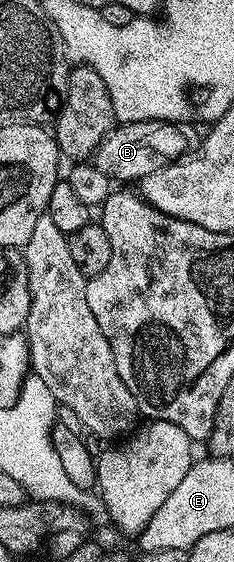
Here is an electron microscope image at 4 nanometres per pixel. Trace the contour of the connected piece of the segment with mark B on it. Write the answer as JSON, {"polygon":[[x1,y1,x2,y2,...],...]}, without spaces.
{"polygon":[[145,120,131,124,118,124,103,138,94,152,92,162,96,167,108,174,111,182,118,180,134,180,141,182,148,174,164,170,177,160,198,151,200,132,190,122,172,120]]}

